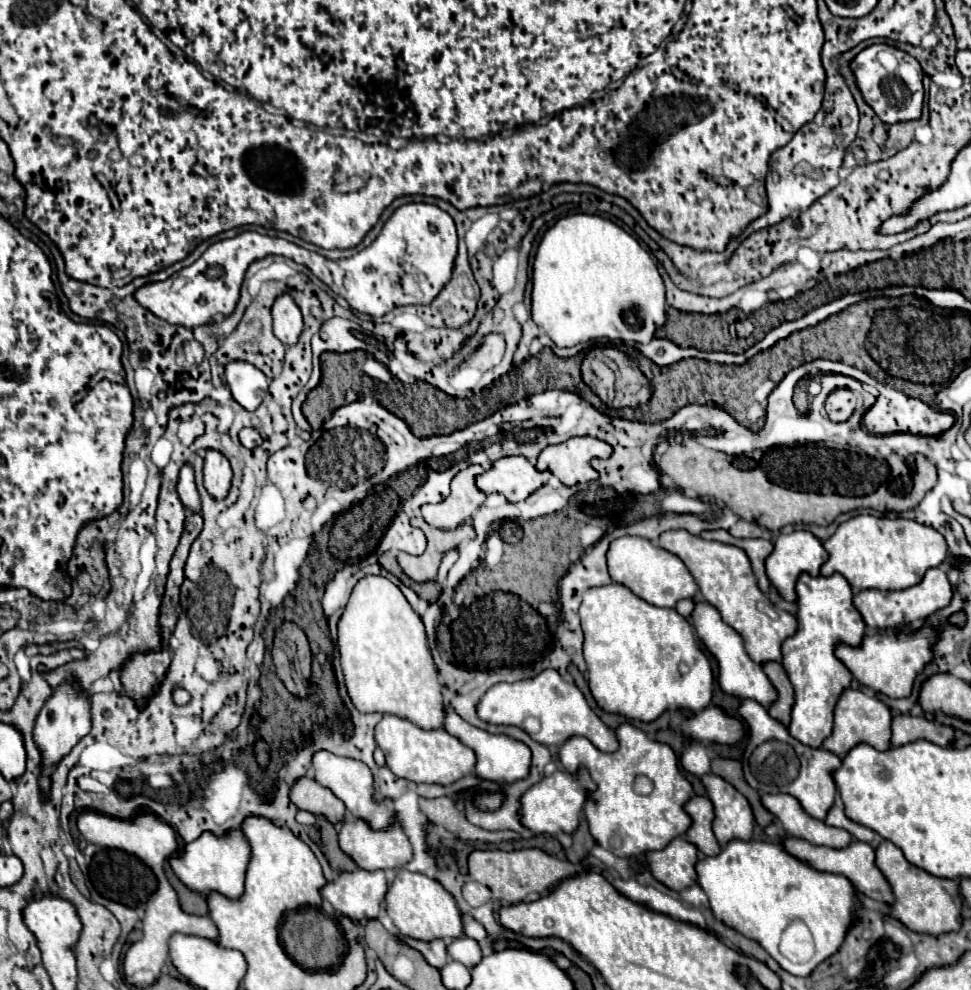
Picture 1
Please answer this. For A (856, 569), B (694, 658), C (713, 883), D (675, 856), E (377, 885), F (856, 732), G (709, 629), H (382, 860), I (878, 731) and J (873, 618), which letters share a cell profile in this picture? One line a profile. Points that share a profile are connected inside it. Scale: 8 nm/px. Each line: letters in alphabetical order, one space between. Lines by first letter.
A
B
C
D
E
F I
G
H
J

